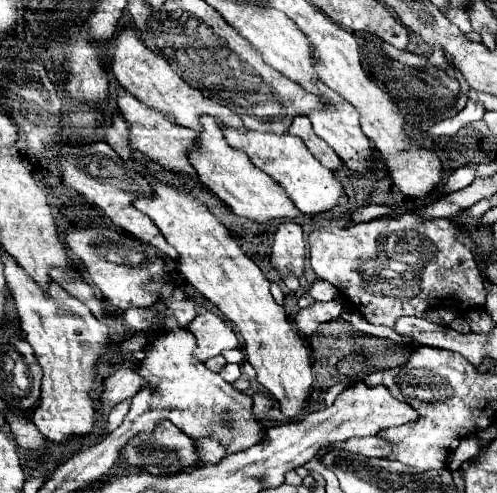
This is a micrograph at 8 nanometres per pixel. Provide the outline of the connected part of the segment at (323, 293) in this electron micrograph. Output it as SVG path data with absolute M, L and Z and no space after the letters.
M317 280L310 288L310 294L316 301L332 301L339 290L324 280Z

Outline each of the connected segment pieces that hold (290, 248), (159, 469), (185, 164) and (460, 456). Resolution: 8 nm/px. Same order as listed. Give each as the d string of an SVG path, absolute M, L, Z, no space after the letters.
M292 220L282 222L274 232L272 266L280 272L280 276L286 276L288 272L302 276L304 256L306 256L306 242L300 224Z
M158 422L154 432L142 432L128 440L128 444L122 450L122 460L126 460L126 464L130 466L142 468L148 474L166 476L166 474L178 474L194 466L196 454L194 454L194 442L186 434L182 434L182 430L178 430L172 422Z
M120 86L118 90L118 96L116 96L116 102L118 102L118 110L122 114L122 118L130 124L130 146L138 152L142 152L144 156L148 156L150 160L170 168L170 170L176 170L176 172L184 172L188 176L196 176L196 172L192 170L190 162L188 162L188 156L186 156L186 150L188 146L192 144L192 140L196 138L194 136L194 130L192 128L184 128L180 124L174 122L174 118L170 114L164 114L160 110L154 110L152 106L140 102L136 96L132 96L126 88Z
M466 436L460 440L460 446L456 450L452 450L450 458L448 458L448 468L454 470L458 464L466 462L468 458L476 456L480 450L480 444L478 444L478 438L476 436Z

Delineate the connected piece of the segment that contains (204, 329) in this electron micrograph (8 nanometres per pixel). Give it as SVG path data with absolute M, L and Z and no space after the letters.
M210 310L196 316L194 322L188 324L188 330L198 340L198 358L202 358L202 362L224 350L238 348L238 336L230 322Z

